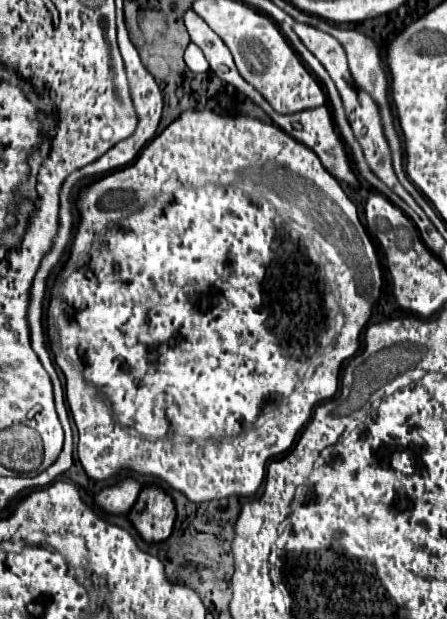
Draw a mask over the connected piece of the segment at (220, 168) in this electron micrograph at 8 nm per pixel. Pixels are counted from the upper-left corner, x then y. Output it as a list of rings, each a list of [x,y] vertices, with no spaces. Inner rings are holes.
[[[185,111],[161,135],[157,135],[131,165],[113,171],[101,177],[99,181],[91,183],[87,189],[83,189],[77,207],[81,213],[81,223],[69,248],[69,259],[52,288],[47,317],[50,316],[52,324],[57,324],[52,325],[52,335],[49,336],[52,342],[49,343],[50,350],[57,366],[65,375],[65,395],[69,411],[79,431],[77,453],[83,469],[91,479],[99,481],[119,473],[121,469],[133,469],[143,475],[155,475],[167,481],[173,489],[185,493],[187,499],[195,503],[221,499],[229,495],[253,495],[265,477],[265,463],[291,447],[297,431],[309,421],[311,411],[319,401],[331,399],[335,395],[339,367],[359,349],[361,329],[371,317],[373,303],[379,299],[383,275],[375,247],[359,221],[355,203],[347,197],[337,179],[325,171],[319,157],[303,143],[291,139],[279,127],[243,115],[219,115],[215,111]],[[155,183],[161,183],[161,189],[163,183],[171,185],[167,187],[169,191],[163,193],[161,189],[157,191],[159,185]],[[275,397],[285,397],[285,401],[277,399],[279,403],[275,417],[267,419],[261,427],[253,427],[253,421],[259,417],[261,407],[265,405],[263,401],[271,403]]]

